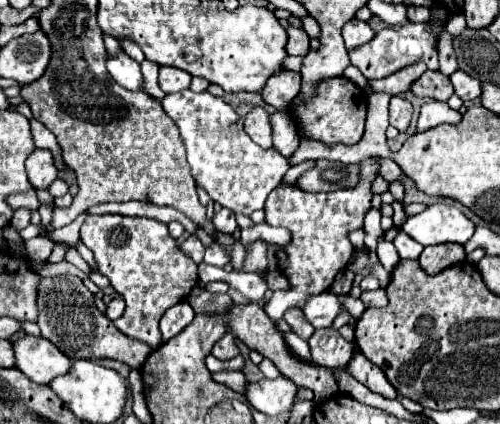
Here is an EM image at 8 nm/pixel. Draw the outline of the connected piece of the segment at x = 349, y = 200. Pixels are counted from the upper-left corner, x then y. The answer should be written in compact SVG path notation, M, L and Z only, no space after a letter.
M375 159L361 161L359 169L361 181L353 189L339 189L333 193L305 193L295 185L279 185L277 189L273 189L273 193L269 193L263 207L265 223L281 225L291 233L291 241L283 247L287 253L283 275L289 281L289 289L273 291L273 297L263 307L273 321L279 321L291 307L303 309L305 301L313 293L327 291L337 273L347 267L355 251L349 241L349 233L363 227L363 217L371 209L373 177L379 175L379 165Z

